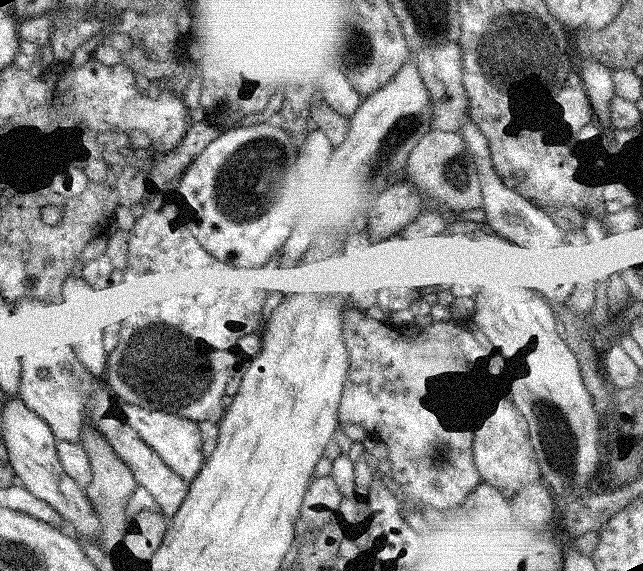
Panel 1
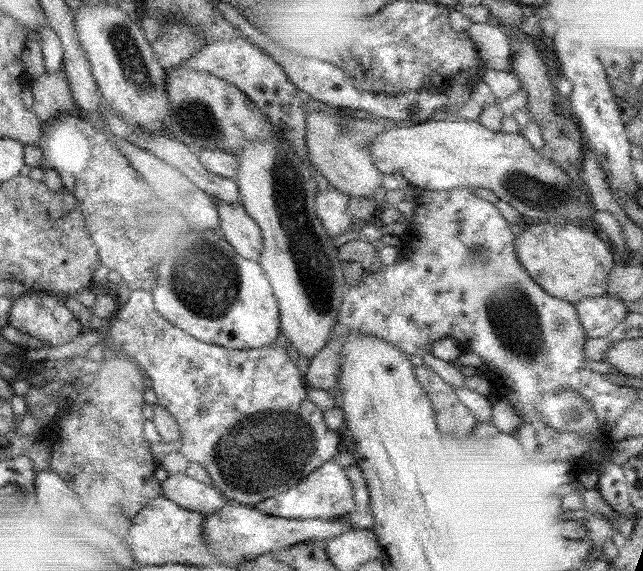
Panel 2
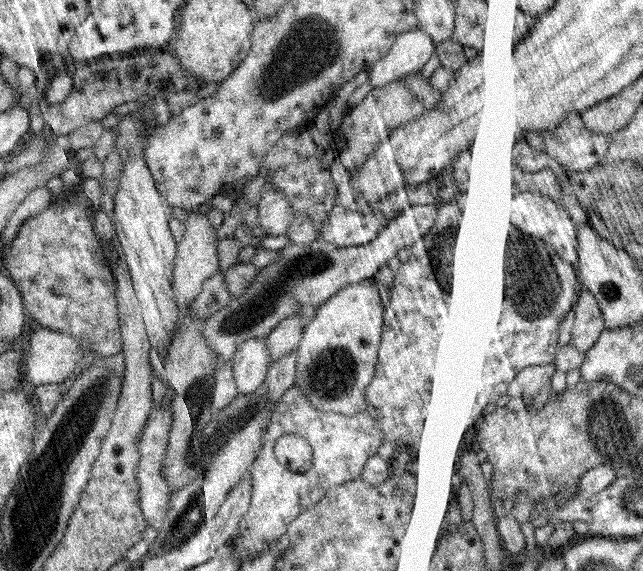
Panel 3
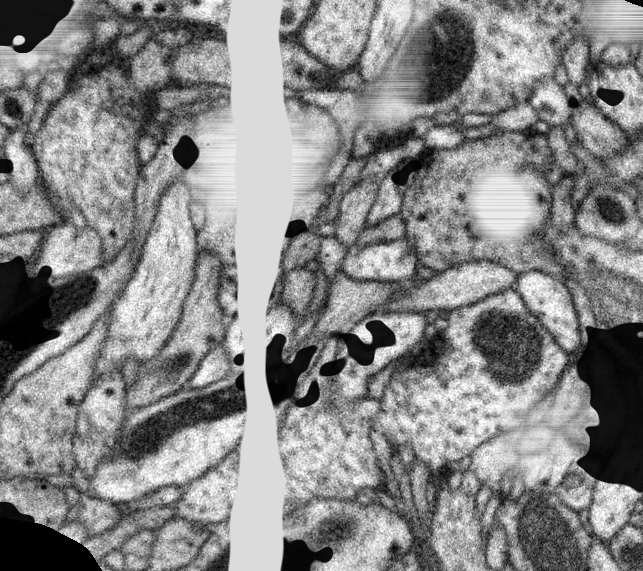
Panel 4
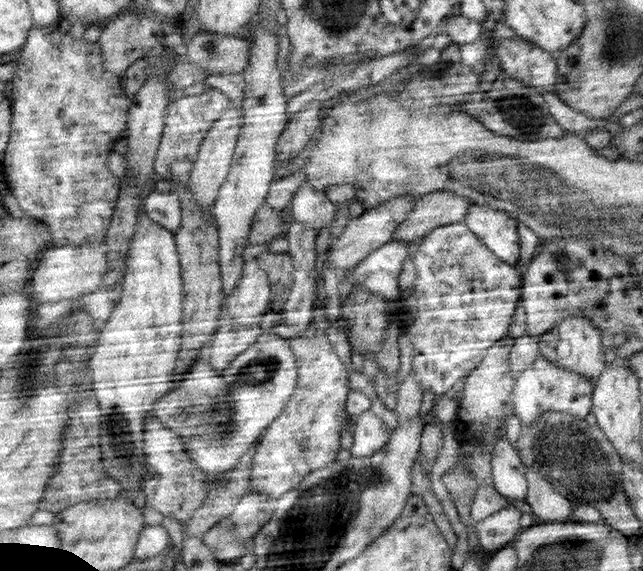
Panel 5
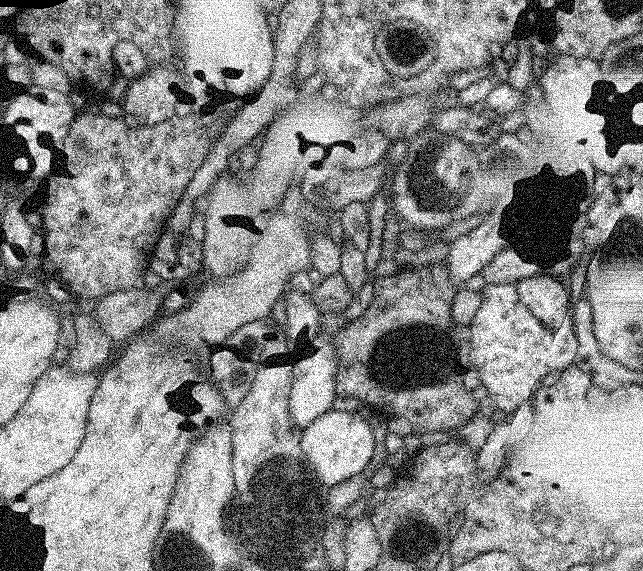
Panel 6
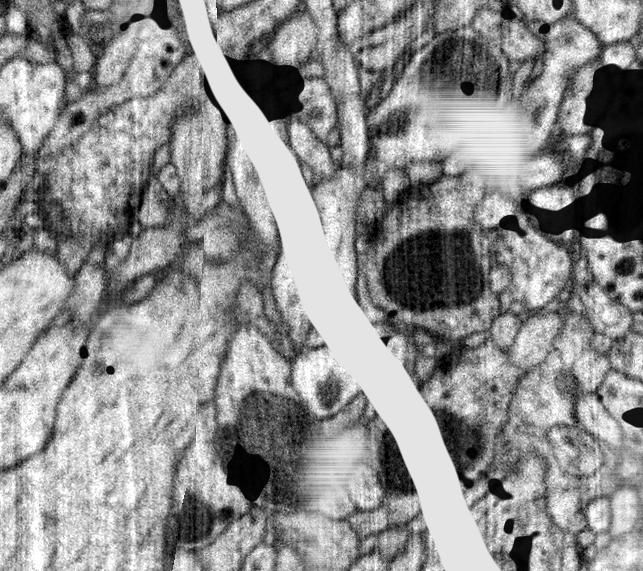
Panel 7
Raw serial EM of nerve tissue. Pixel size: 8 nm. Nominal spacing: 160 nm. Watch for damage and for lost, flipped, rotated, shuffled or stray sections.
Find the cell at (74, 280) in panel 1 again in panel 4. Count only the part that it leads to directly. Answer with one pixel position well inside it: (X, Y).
(573, 389)

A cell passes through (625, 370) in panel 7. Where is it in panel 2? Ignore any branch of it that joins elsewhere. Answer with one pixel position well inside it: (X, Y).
(238, 532)

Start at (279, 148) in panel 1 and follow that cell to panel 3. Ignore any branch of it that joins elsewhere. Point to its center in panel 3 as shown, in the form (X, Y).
(337, 359)

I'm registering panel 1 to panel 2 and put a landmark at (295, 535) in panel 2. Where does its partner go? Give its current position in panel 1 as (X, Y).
(123, 452)

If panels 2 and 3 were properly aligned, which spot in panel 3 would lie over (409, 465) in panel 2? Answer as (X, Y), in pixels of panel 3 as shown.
(443, 127)

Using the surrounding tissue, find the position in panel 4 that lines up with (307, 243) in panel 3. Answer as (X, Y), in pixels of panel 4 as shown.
(356, 266)

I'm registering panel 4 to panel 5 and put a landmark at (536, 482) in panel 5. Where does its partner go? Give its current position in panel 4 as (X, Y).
(519, 568)

